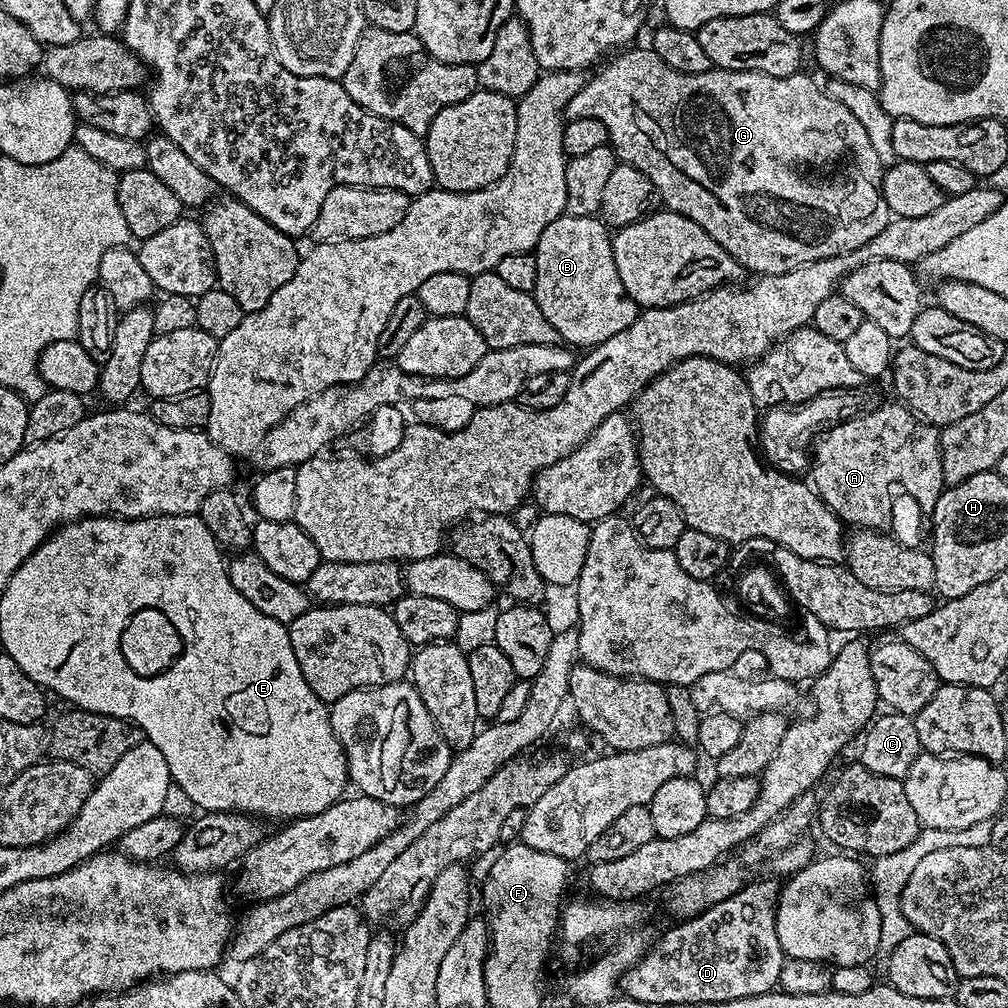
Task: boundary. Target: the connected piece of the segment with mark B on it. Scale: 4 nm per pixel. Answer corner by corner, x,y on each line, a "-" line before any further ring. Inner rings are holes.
565,214
554,218
536,243
538,282
534,295
538,310
558,330
561,341
573,349
596,348
626,330
638,315
638,305
626,294
618,266
614,266
612,237
609,225
596,216

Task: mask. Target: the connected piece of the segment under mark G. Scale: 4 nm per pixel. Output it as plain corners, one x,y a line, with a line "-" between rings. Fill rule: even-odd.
636,47
621,51
624,53
617,60
610,61
597,76
589,75
585,79
582,90
578,90
574,98
570,98
566,109
567,119
598,118
598,122
606,126
608,144
616,153
617,161
634,166
639,172
646,174
646,178
650,178
650,182
656,187
659,203
669,212
677,212
698,222
698,226
702,226
702,230
706,230
706,234
710,234
710,238
714,238
714,242
718,242
718,246
722,246
726,254
730,254
740,263
741,269
748,271
749,268
750,271
756,272
752,274
757,277
786,274
798,266
858,250
866,246
870,238
886,230
890,213
886,198
882,194
885,165
881,164
877,152
874,151
862,122
858,122
858,118
854,118
854,114
850,114
850,110
846,110
846,106
842,106
842,102
835,95
827,96
810,77
804,76
805,74
774,78
761,72
731,72
725,68
713,68
711,72
702,74
682,74
666,66
666,62
662,62
662,58
658,58
658,54
654,54
651,47

